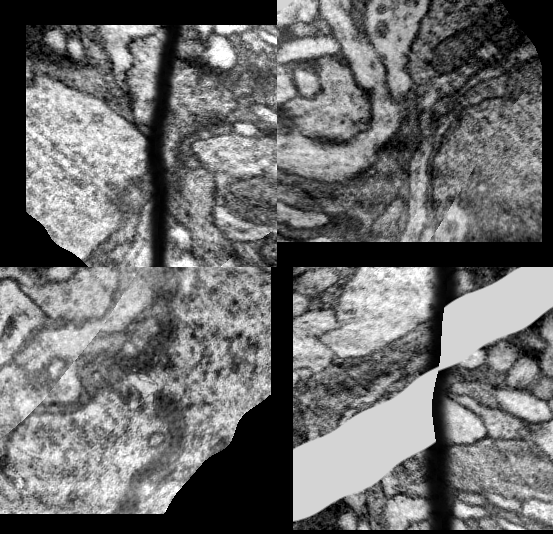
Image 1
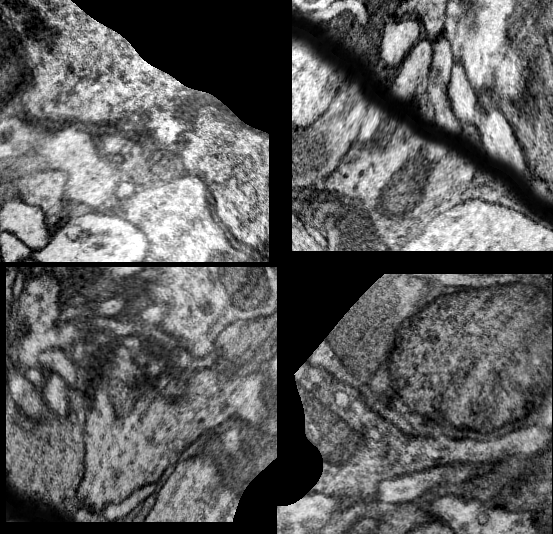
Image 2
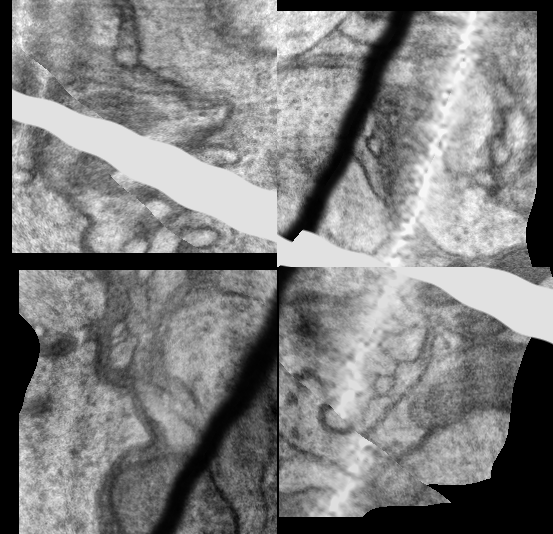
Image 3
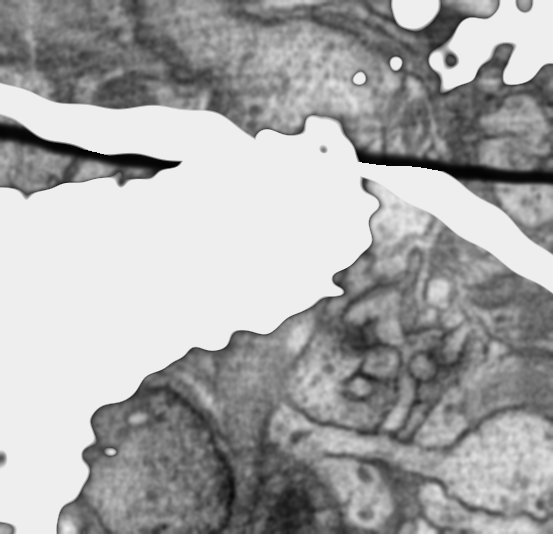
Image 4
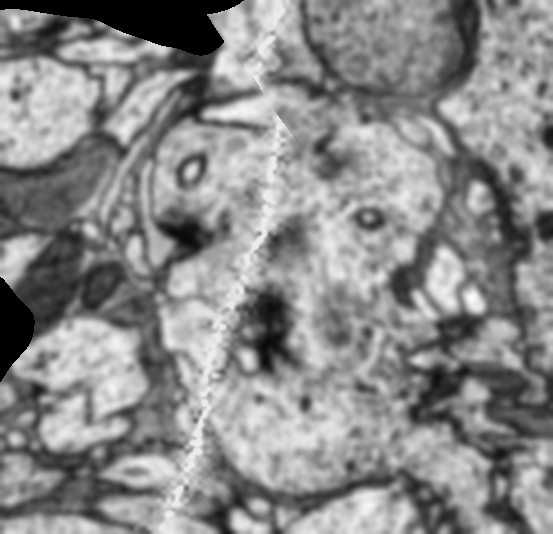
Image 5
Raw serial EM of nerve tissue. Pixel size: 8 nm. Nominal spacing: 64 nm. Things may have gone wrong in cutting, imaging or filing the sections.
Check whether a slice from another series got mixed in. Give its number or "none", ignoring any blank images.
none

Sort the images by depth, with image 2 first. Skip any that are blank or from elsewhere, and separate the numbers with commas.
2, 1, 4, 3, 5

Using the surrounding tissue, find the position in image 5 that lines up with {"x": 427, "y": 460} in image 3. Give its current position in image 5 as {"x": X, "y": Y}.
{"x": 92, "y": 108}

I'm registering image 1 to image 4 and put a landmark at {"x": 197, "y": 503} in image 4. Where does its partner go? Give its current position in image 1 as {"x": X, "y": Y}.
{"x": 487, "y": 125}

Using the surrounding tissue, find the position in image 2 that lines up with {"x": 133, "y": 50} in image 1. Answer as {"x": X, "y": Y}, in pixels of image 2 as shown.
{"x": 96, "y": 513}

